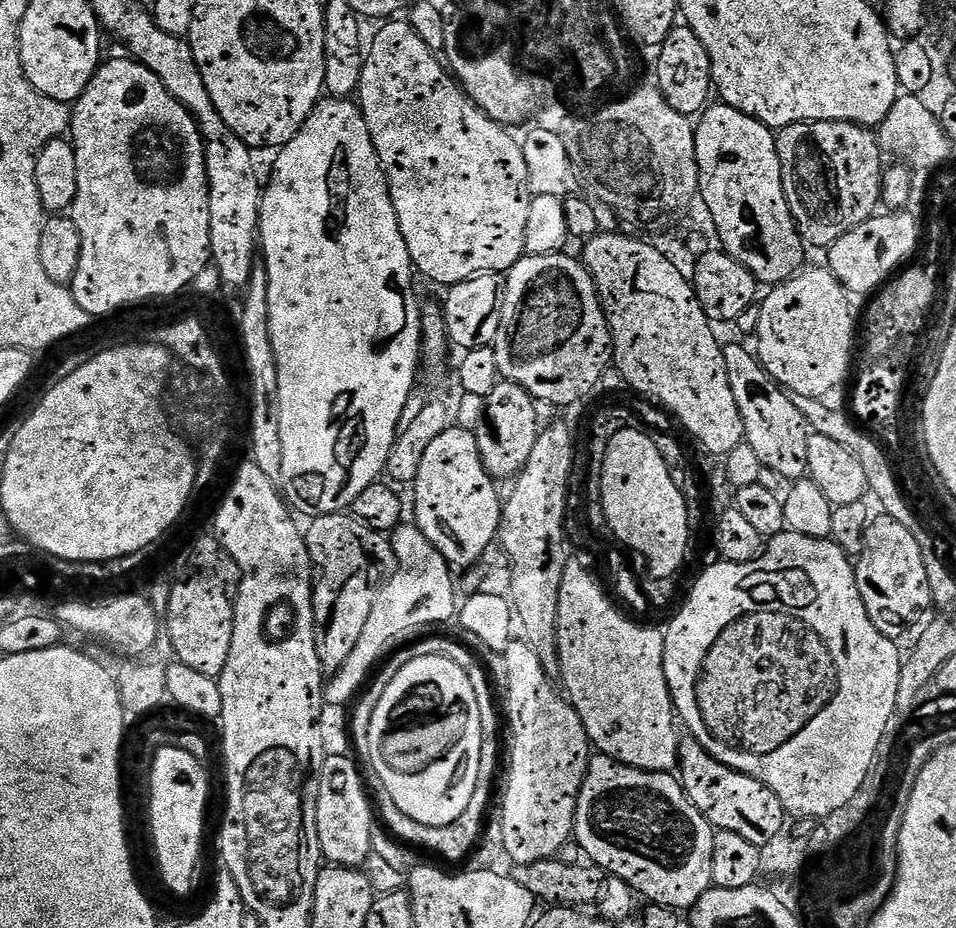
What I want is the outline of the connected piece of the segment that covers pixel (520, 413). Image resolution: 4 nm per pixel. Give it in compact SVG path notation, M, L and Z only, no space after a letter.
M501 379L492 387L486 397L486 421L488 429L476 432L476 441L484 459L488 473L497 481L515 477L526 466L530 458L530 450L534 450L534 442L542 431L541 425L536 425L537 401L515 379Z

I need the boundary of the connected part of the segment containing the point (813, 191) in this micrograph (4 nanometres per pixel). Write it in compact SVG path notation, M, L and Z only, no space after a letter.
M847 119L803 120L779 129L776 149L782 162L784 190L788 193L788 205L793 216L813 216L824 224L847 225L852 221L867 220L879 209L876 207L881 207L886 160L877 133L871 127Z

